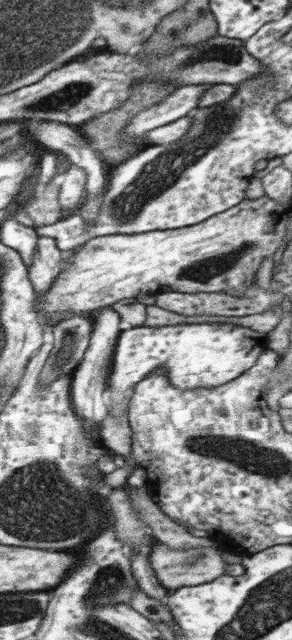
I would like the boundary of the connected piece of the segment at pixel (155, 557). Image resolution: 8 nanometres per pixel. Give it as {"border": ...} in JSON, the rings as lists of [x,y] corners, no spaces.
{"border":[[[155,544],[149,554],[151,568],[163,586],[163,590],[173,592],[183,586],[199,586],[205,582],[215,582],[215,578],[223,578],[227,564],[221,558],[221,550],[217,546],[213,548],[189,548],[189,550],[169,550],[163,544]]]}

